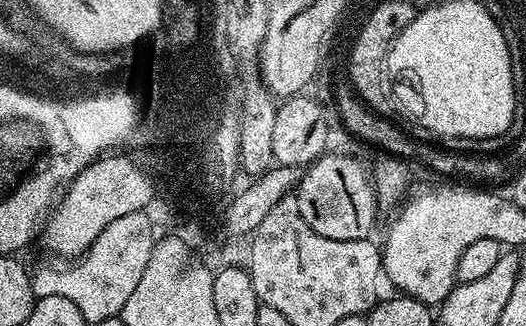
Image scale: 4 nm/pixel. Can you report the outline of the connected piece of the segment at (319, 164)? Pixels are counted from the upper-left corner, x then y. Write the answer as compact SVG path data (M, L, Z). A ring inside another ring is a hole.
M326 153L321 158L304 168L301 182L295 188L295 198L299 213L319 237L331 237L335 241L355 241L370 238L369 230L373 227L373 217L378 212L377 198L373 193L370 172L357 159L349 155Z

